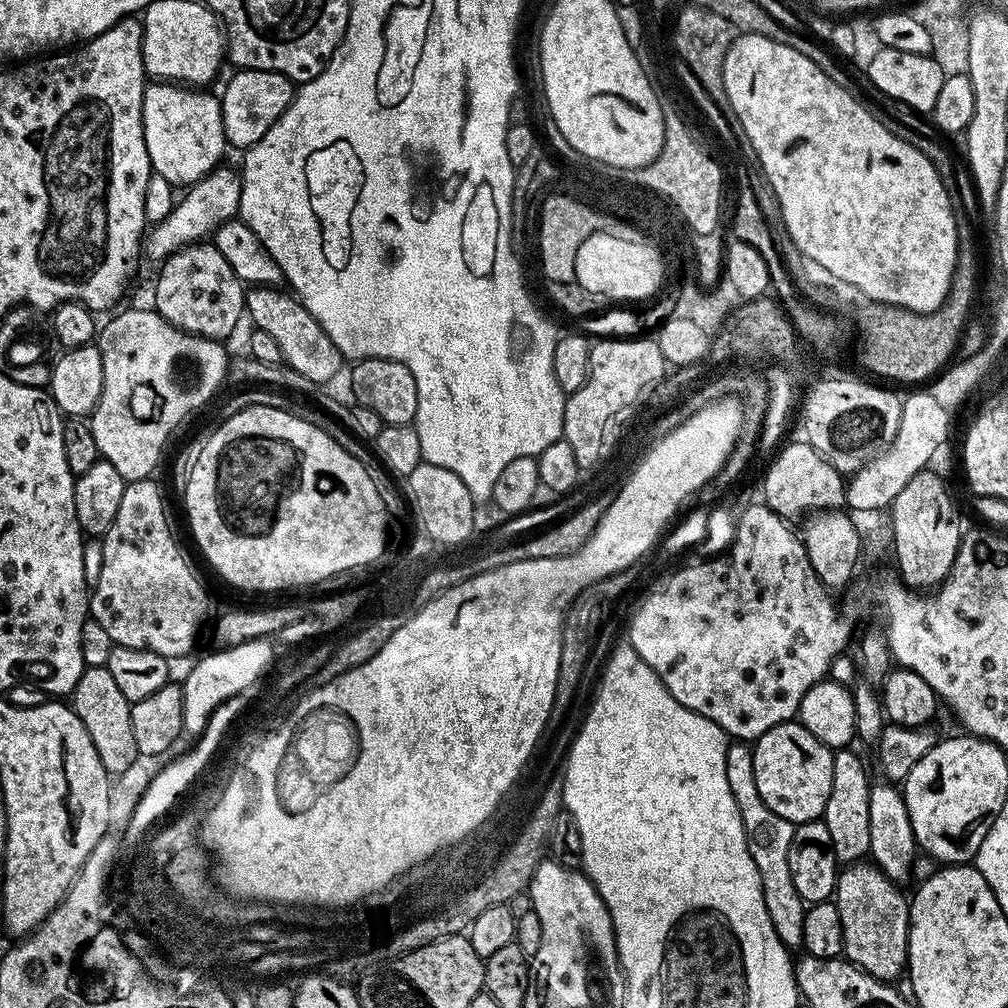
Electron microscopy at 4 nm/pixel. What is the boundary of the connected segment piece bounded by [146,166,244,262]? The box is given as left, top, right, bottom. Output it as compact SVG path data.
M217 166L207 172L198 183L191 185L184 197L173 203L170 214L166 218L155 221L146 236L146 256L155 262L163 262L180 248L195 244L211 237L220 225L228 220L237 219L240 215L240 199L244 177L232 168Z

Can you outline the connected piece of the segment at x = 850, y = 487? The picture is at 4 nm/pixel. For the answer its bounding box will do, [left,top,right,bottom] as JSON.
[846,391,950,512]

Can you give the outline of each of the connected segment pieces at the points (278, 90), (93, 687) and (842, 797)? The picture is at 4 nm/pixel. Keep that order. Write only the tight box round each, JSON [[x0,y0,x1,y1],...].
[[218,68,294,150],[70,667,138,774],[822,747,870,866]]

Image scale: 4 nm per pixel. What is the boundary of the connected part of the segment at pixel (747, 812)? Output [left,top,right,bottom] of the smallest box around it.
[726,743,806,949]

